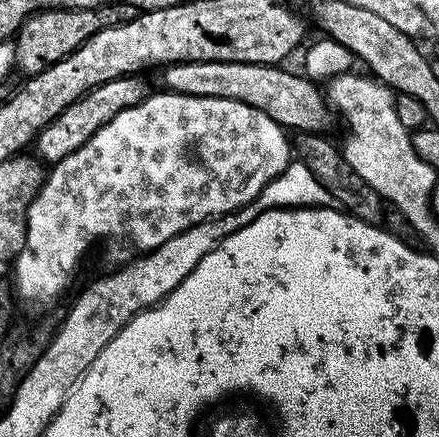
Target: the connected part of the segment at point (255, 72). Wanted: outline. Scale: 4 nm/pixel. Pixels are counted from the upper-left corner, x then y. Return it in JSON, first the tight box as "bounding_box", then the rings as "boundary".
{"bounding_box":[162,63,330,131],"boundary":[[[175,63],[172,67],[163,68],[162,75],[164,75],[164,83],[169,92],[177,95],[197,95],[200,98],[224,98],[230,101],[244,102],[246,105],[252,107],[254,110],[261,111],[268,119],[272,119],[280,128],[292,131],[320,131],[328,123],[328,115],[330,116],[330,108],[320,93],[316,89],[317,84],[313,80],[305,77],[303,74],[291,75],[288,71],[283,71],[285,68],[280,65],[265,65],[262,63]]]}

